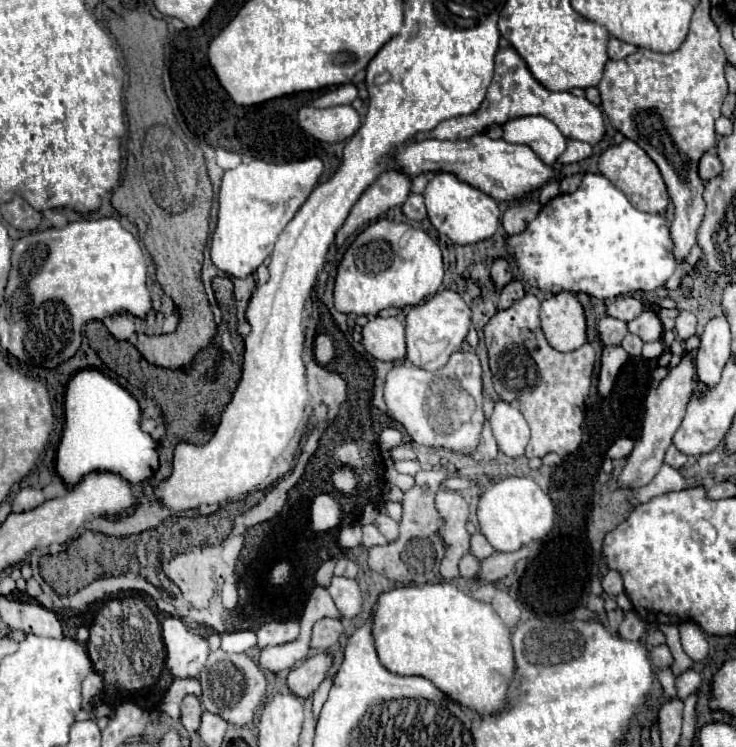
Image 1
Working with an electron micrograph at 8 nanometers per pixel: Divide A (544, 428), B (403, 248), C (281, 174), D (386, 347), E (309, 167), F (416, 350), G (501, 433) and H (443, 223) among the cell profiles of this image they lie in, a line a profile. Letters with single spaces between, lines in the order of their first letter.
A
B
C E
D
F
G
H

